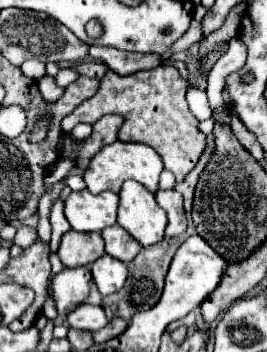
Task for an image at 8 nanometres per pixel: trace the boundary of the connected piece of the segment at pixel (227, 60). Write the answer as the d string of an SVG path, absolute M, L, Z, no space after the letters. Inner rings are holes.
M235 36L229 42L229 50L217 60L217 64L211 68L209 72L209 84L207 84L207 96L209 96L209 104L213 110L225 108L223 102L223 86L225 86L225 78L231 72L239 72L245 66L247 60L247 46L241 40L241 36Z

